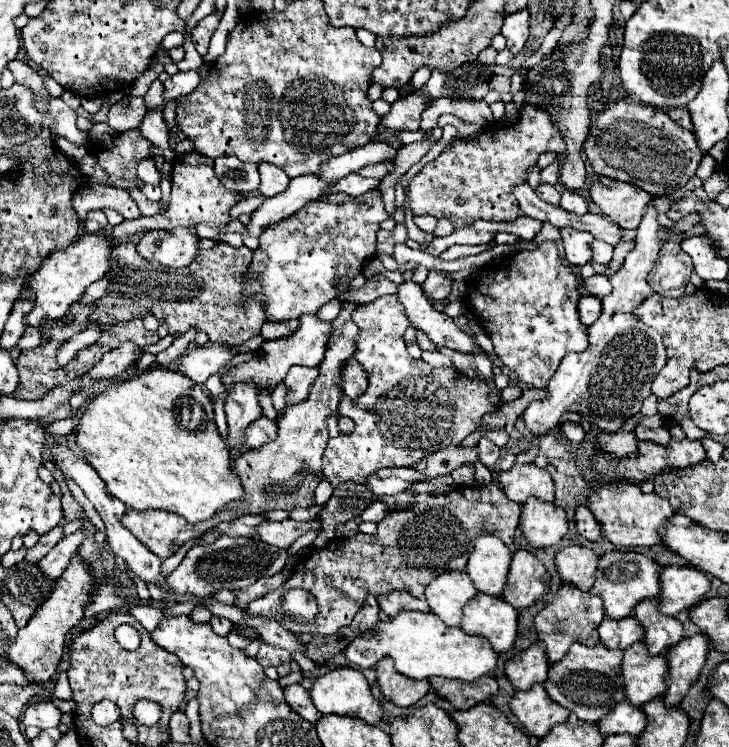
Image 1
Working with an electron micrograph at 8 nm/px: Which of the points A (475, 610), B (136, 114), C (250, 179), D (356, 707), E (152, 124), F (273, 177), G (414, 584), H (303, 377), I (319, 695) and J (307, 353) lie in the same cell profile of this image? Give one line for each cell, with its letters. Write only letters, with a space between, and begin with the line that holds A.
A
B
C
D I
E
F
G
H
J

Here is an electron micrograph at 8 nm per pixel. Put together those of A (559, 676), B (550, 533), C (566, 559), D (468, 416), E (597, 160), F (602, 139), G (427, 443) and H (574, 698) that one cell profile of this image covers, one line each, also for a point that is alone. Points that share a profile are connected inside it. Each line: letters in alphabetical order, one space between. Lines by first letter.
A H
B
C
D G
E F

